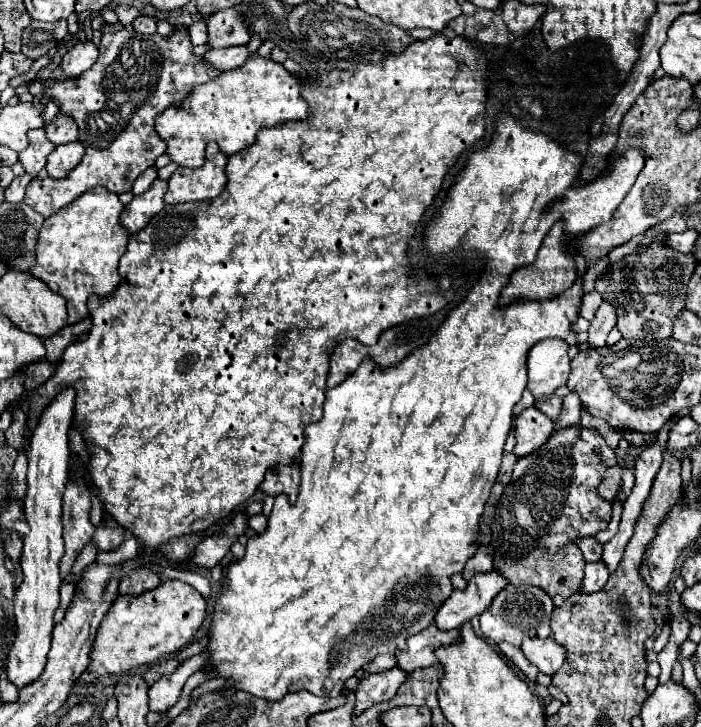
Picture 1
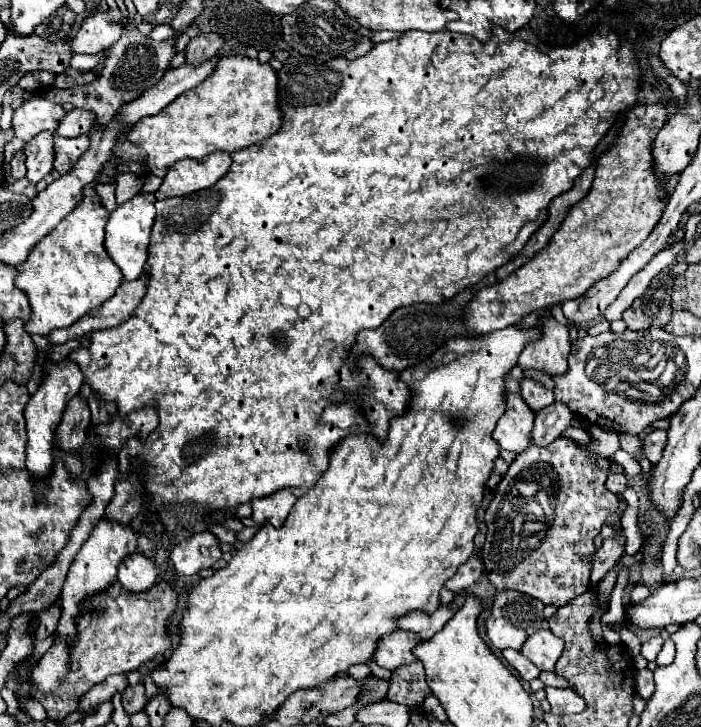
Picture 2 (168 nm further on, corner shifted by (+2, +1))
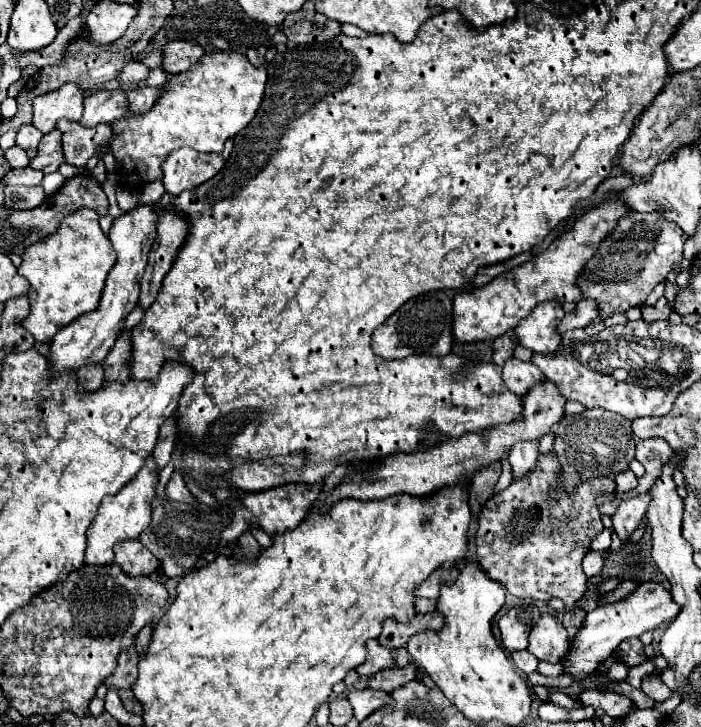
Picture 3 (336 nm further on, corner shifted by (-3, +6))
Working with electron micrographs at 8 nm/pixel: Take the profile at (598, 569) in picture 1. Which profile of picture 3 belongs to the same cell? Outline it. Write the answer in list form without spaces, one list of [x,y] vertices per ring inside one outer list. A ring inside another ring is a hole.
[[[644,492],[644,494],[636,494],[634,498],[620,502],[618,510],[610,516],[614,524],[614,532],[620,536],[620,540],[628,540],[630,534],[638,528],[642,516],[648,510],[650,500],[652,498],[648,498],[648,492]]]

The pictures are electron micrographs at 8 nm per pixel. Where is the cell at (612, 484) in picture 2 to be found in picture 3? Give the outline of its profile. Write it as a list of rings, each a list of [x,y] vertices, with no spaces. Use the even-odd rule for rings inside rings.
[[[626,470],[626,472],[620,472],[616,478],[616,492],[630,492],[638,486],[638,478],[634,476],[632,470]]]

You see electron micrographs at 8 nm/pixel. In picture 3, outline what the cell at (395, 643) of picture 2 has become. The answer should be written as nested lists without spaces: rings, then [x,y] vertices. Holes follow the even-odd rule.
[[[368,640],[366,642],[366,650],[368,650],[368,658],[356,668],[358,676],[362,676],[362,678],[368,678],[368,676],[376,674],[378,670],[386,670],[394,662],[392,660],[392,652],[394,650],[380,646],[378,640]]]

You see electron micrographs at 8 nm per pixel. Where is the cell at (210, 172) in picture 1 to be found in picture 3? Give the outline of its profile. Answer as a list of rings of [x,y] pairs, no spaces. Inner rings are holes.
[[[232,140],[224,144],[224,150],[218,154],[204,154],[192,148],[180,148],[168,154],[162,166],[162,182],[166,192],[178,196],[184,190],[192,190],[202,182],[216,176],[226,164],[232,152]]]

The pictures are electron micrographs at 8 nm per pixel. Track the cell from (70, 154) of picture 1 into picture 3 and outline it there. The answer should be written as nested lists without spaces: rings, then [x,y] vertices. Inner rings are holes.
[[[62,118],[56,126],[62,132],[62,146],[66,162],[82,168],[94,154],[108,146],[112,138],[110,124],[96,124],[92,128],[80,126],[80,122]]]

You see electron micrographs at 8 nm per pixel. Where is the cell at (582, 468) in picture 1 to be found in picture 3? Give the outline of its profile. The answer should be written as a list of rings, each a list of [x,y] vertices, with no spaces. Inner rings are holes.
[[[548,452],[538,458],[532,474],[512,482],[498,496],[482,504],[476,530],[476,554],[488,576],[502,582],[508,594],[538,602],[560,598],[566,606],[574,606],[588,584],[582,572],[582,558],[590,550],[592,538],[604,528],[594,500],[604,492],[614,492],[616,484],[604,476],[594,478],[580,484],[572,496],[566,496],[564,490],[554,490],[556,484],[558,460]],[[548,496],[560,496],[560,500],[548,502]]]

